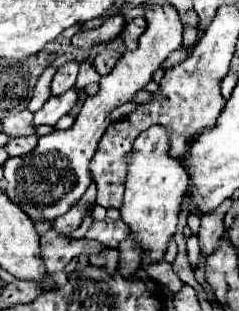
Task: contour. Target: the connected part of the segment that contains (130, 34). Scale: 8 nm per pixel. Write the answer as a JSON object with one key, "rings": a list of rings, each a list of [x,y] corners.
{"rings":[[[134,18],[132,22],[126,24],[126,28],[124,28],[124,32],[122,32],[122,40],[124,40],[124,44],[126,44],[128,50],[136,50],[138,38],[140,38],[140,34],[144,32],[144,28],[146,28],[144,18]]]}

